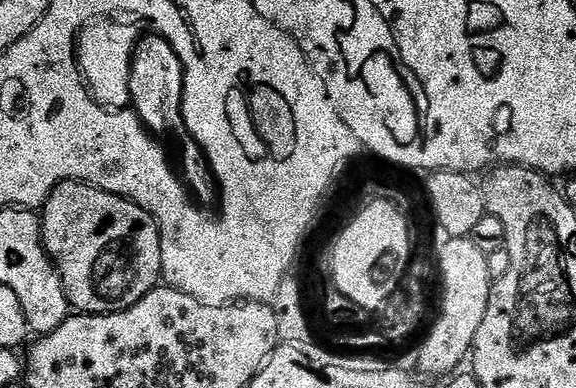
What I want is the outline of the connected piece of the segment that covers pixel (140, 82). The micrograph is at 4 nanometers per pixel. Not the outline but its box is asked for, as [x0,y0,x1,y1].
[129,34,185,135]

